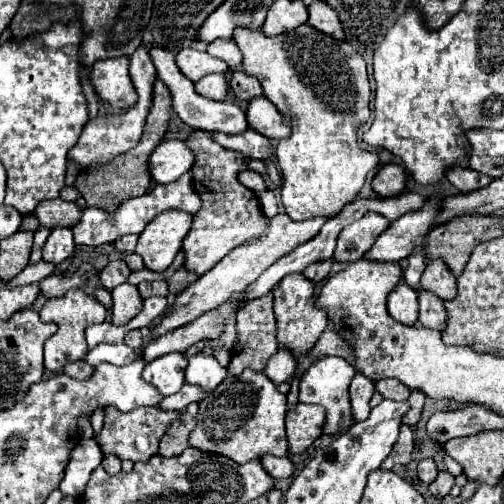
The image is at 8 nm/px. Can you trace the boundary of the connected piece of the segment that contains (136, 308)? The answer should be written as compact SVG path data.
M124 282L112 290L112 324L124 326L130 322L142 308L142 298L138 288Z

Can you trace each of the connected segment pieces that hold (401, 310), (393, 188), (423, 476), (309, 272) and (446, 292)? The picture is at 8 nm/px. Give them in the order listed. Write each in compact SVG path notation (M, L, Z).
M400 282L388 296L388 312L394 320L414 326L418 320L418 292Z
M386 164L372 180L372 188L380 198L394 198L406 188L406 170L400 164Z
M424 458L418 462L418 478L426 484L430 484L438 474L438 468L436 468L436 462L434 458Z
M330 258L330 260L318 260L318 262L310 264L310 268L306 268L304 276L308 276L308 280L312 280L312 282L320 282L322 278L328 276L332 264L334 264L332 258Z
M440 258L430 260L422 274L422 288L434 292L442 300L450 300L456 296L456 276Z

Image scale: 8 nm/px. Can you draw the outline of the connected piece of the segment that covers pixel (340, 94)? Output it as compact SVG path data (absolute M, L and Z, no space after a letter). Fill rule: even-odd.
M308 22L268 38L260 30L234 30L234 42L244 56L244 72L256 76L262 84L264 96L290 120L292 134L276 146L276 160L282 174L282 204L292 220L308 220L310 216L334 216L346 202L354 200L366 182L366 174L380 166L376 152L366 152L358 146L358 128L370 118L370 84L366 76L366 62L358 48L346 40L336 40Z

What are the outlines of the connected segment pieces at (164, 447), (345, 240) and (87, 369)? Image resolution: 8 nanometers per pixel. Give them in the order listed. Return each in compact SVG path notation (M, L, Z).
M186 410L168 426L166 434L160 440L160 456L178 456L188 446L188 434L194 430L196 418L190 416Z
M376 212L364 214L360 220L342 228L338 236L338 244L334 250L334 260L338 262L356 262L362 258L376 238L390 226L390 222Z
M76 360L76 362L70 362L70 364L64 366L64 374L72 376L72 378L76 378L76 380L84 380L86 376L90 376L92 370L94 370L94 368L92 368L86 360Z

